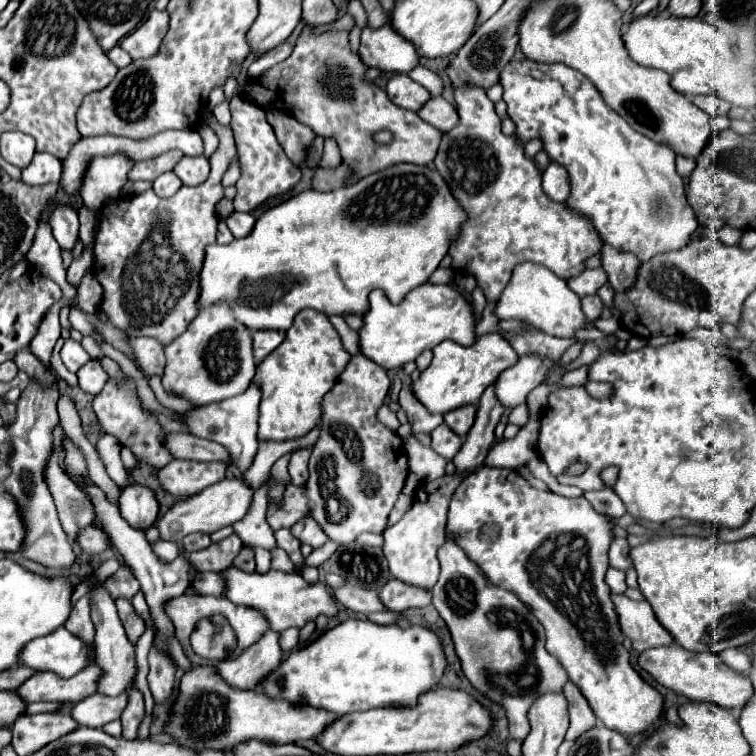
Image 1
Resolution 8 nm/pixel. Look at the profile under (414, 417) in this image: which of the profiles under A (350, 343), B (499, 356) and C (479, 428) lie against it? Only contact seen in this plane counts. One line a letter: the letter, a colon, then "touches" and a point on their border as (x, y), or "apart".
A: apart
B: touches (421, 403)
C: apart

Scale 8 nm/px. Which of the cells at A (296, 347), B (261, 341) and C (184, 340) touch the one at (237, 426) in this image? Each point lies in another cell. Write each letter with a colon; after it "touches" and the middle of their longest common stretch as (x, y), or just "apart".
A: touches (257, 409)
B: apart
C: touches (223, 399)

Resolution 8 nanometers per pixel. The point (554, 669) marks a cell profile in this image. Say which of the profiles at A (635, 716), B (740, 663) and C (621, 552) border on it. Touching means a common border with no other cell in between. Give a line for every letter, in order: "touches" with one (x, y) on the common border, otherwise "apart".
A: touches (516, 597)
B: apart
C: apart

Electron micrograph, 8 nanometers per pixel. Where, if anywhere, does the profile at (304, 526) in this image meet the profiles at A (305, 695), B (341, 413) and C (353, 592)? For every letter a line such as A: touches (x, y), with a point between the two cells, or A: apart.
A: apart
B: touches (316, 521)
C: apart

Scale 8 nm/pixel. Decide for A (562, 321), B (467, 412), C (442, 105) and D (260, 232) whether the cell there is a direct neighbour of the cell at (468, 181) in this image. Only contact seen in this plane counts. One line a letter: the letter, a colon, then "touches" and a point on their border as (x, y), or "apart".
A: touches (533, 262)
B: apart
C: touches (457, 120)
D: touches (457, 202)

